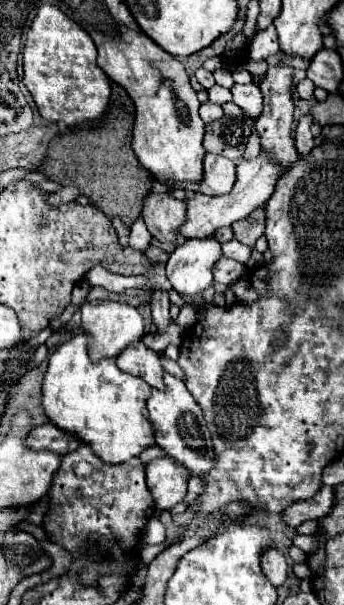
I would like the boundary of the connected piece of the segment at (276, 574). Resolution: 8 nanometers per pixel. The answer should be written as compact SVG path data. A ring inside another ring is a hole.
M271 548L269 552L265 552L265 556L261 556L261 568L271 584L275 584L275 586L285 584L289 568L287 568L285 556L279 550Z

